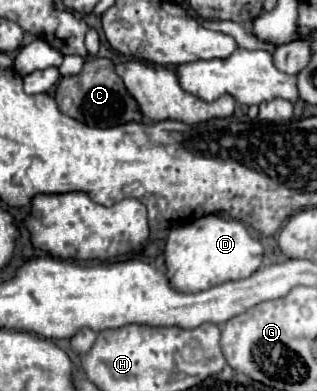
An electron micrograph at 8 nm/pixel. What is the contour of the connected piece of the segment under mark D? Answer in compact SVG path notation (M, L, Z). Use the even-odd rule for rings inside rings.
M208 214L192 224L170 230L164 250L166 276L172 288L178 292L202 292L214 284L240 280L254 274L262 264L262 252L262 244L248 234L240 220Z

